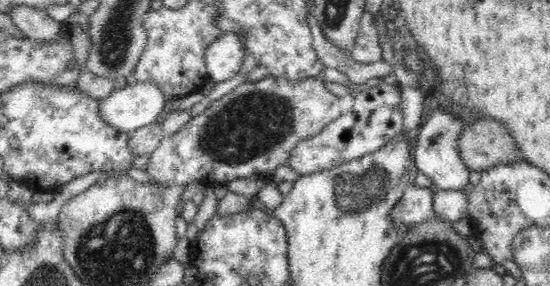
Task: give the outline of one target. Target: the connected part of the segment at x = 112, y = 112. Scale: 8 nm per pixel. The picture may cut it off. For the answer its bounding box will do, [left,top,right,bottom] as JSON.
[99,81,167,133]

